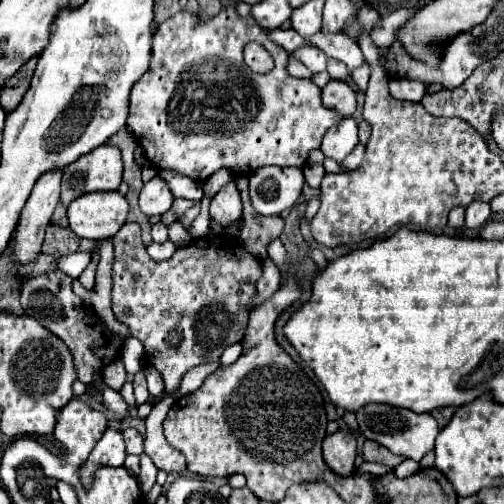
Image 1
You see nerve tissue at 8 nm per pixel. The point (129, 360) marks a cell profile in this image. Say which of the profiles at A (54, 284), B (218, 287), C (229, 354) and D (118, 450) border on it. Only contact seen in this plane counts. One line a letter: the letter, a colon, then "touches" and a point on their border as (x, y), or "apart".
A: touches (122, 348)
B: touches (142, 346)
C: apart
D: apart

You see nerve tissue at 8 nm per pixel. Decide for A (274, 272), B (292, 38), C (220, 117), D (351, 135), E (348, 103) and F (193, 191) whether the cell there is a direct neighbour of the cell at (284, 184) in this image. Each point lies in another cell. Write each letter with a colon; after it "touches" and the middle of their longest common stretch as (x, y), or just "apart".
A: apart
B: apart
C: touches (275, 165)
D: apart
E: apart
F: apart

